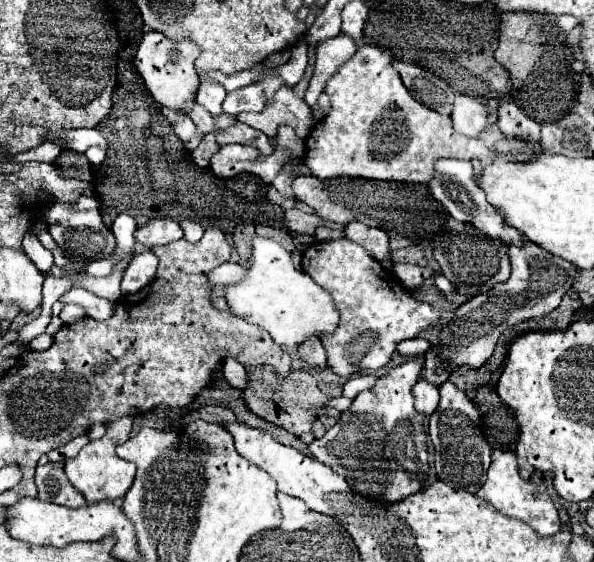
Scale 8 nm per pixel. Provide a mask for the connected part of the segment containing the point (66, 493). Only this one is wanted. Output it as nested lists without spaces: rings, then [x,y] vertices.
[[[49,462],[45,466],[37,466],[35,484],[37,484],[41,500],[67,506],[67,508],[85,506],[85,500],[81,498],[81,494],[77,494],[77,490],[73,490],[71,482],[67,480],[61,462],[57,464]]]

